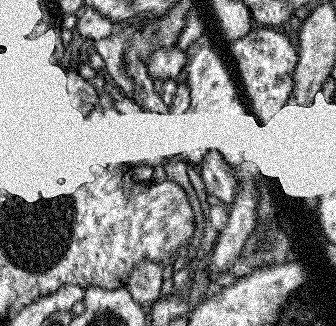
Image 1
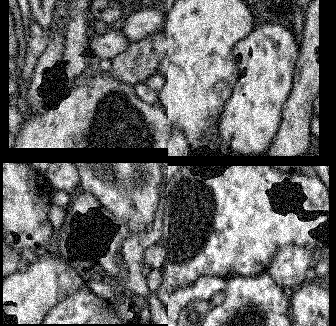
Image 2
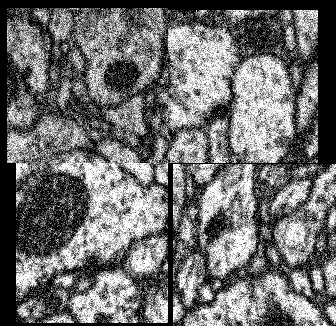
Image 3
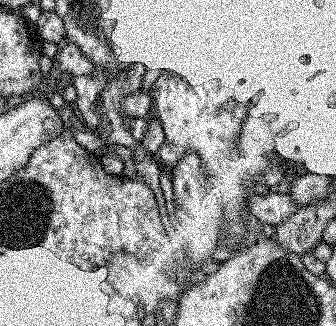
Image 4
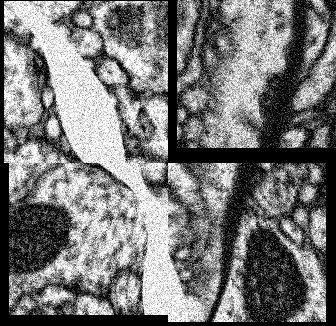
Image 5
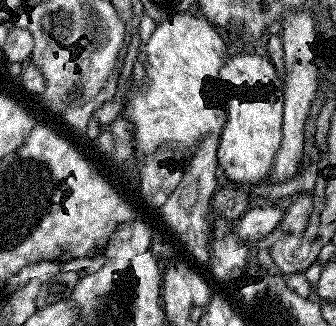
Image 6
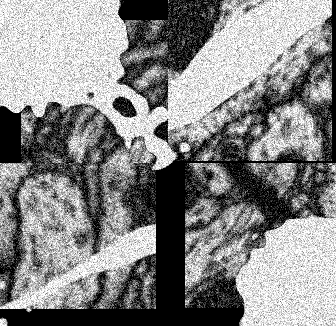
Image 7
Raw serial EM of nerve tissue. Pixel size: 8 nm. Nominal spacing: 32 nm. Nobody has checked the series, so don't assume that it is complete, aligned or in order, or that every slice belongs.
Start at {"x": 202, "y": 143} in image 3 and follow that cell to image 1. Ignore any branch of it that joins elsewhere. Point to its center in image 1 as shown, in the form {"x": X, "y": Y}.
{"x": 219, "y": 177}

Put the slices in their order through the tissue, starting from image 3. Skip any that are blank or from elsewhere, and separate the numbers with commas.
3, 7, 6, 5, 2, 4, 1

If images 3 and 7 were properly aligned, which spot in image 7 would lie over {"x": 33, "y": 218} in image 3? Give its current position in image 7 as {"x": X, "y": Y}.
{"x": 174, "y": 26}

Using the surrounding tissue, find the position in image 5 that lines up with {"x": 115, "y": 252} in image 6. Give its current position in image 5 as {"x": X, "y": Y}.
{"x": 115, "y": 298}

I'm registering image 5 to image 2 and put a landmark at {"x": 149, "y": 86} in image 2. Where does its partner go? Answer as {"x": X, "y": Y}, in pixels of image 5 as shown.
{"x": 294, "y": 220}

